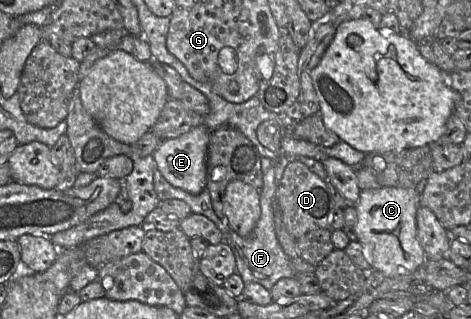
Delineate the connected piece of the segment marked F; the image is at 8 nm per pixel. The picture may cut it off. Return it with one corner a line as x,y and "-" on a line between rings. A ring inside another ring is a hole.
280,156
264,174
263,187
260,192
261,217
250,237
242,237
227,224
229,233
224,234
224,243
231,246
236,258
236,273
245,283
256,282
271,290
274,284
282,278
295,278
297,271
291,264
290,258
283,251
275,232
275,210
277,185
287,163
298,156

